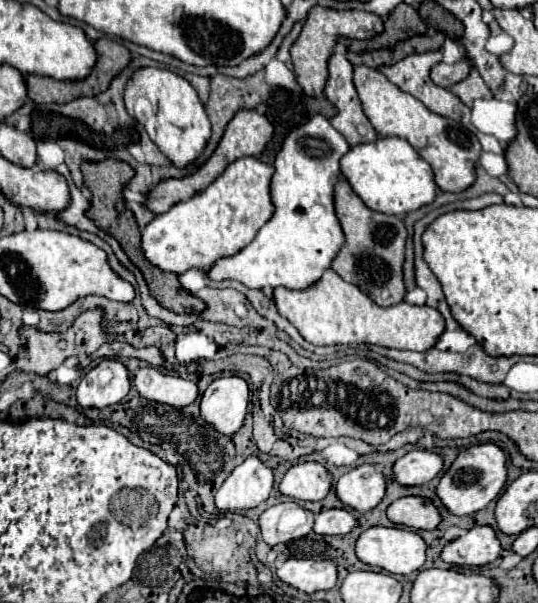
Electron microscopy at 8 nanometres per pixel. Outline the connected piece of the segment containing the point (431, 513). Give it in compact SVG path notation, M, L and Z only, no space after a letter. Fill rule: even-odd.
M405 496L387 508L387 516L395 524L405 524L415 530L435 530L441 522L437 506L423 496Z

